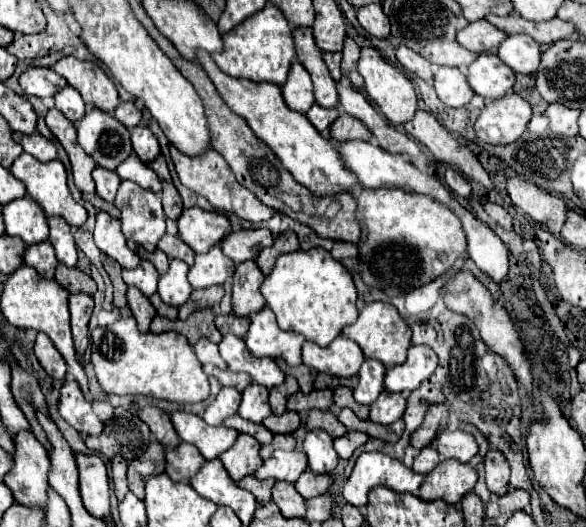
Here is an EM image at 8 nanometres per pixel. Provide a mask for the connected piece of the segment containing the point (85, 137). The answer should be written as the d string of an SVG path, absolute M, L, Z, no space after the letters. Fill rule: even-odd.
M89 109L87 115L75 123L79 145L95 159L99 167L115 171L121 161L131 155L129 129L121 125L111 113Z

